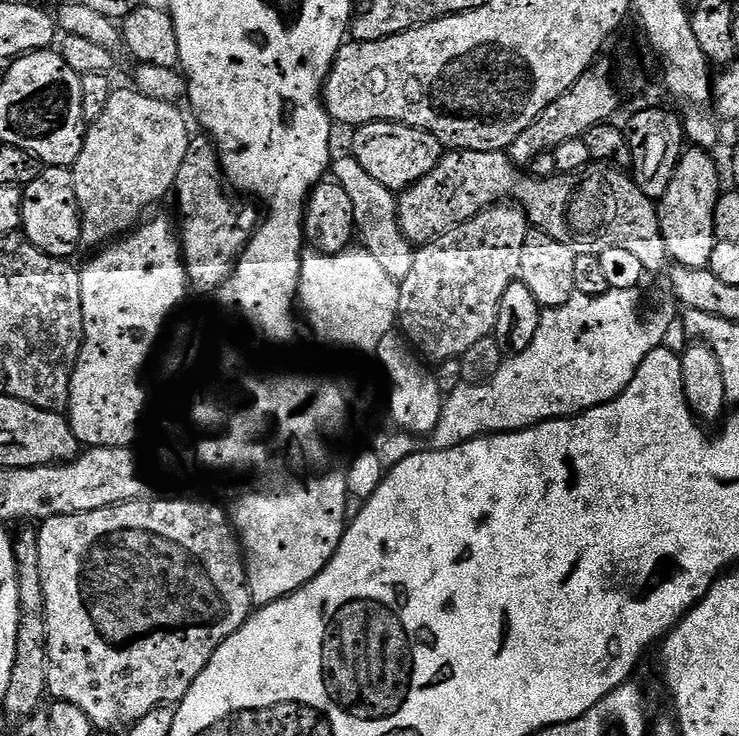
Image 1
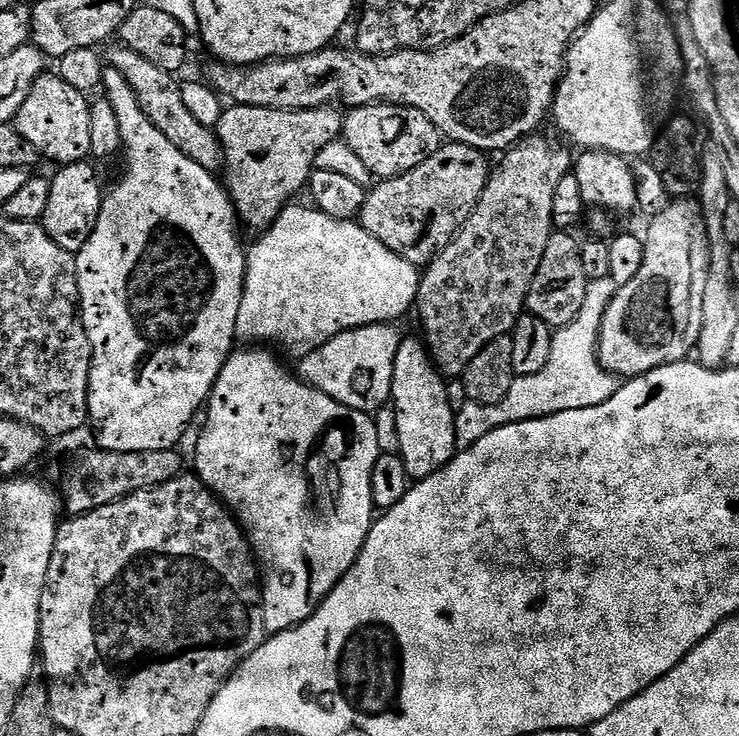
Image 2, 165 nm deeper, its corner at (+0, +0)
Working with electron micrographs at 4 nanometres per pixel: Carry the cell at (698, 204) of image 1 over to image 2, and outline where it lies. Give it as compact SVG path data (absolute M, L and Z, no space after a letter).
M673 199L647 223L648 233L643 233L642 236L642 264L638 266L638 272L634 274L634 278L630 278L630 282L619 285L613 291L612 300L604 307L600 330L596 334L596 359L616 378L644 376L658 366L685 359L684 347L687 344L689 347L690 329L694 324L694 289L708 263L708 235L699 199Z

